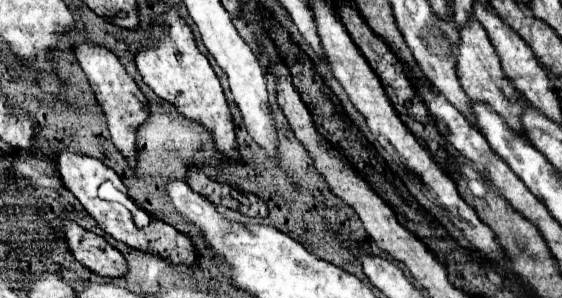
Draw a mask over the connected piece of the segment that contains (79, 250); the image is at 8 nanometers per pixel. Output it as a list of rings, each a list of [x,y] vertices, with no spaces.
[[[62,218],[64,240],[72,252],[72,256],[82,262],[94,274],[104,278],[120,278],[124,276],[124,256],[112,248],[102,236],[84,230],[76,222]]]

